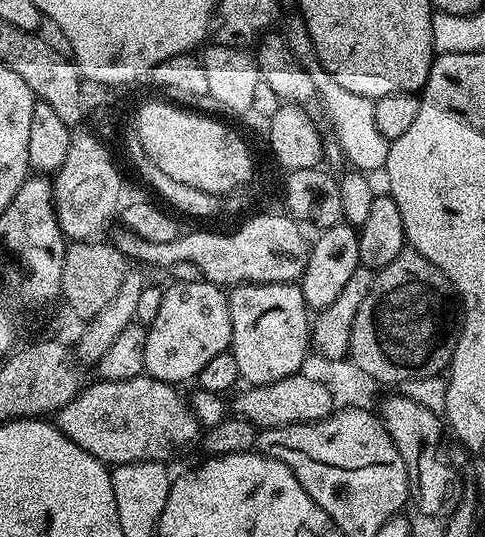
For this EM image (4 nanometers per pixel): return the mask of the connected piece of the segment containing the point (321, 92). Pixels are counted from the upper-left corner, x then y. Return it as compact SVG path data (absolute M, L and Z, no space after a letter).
M294 17L287 21L284 38L288 49L292 49L296 61L300 61L300 65L306 70L308 77L312 77L312 85L316 85L316 96L320 103L322 99L322 107L326 110L327 117L330 118L331 129L334 130L333 142L338 144L338 150L343 158L348 159L350 163L348 165L363 173L381 172L387 163L391 140L385 139L380 133L380 129L376 129L374 100L348 93L348 89L341 88L333 80L332 73L328 73L324 69L324 65L320 65L320 61L316 57L316 49L310 40L310 34L306 31L306 24L302 22L301 18Z

